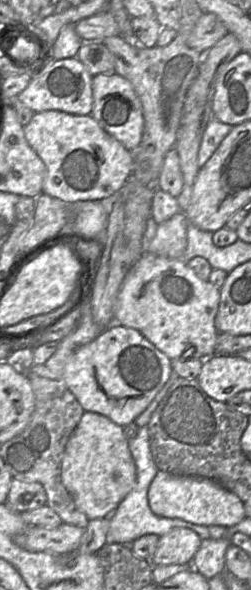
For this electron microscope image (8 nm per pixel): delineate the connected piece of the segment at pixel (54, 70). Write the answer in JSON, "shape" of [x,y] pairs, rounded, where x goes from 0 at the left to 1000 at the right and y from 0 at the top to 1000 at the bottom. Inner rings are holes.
{"shape":[[[179,85],[175,103],[179,103],[175,114],[163,119],[155,119],[139,129],[124,132],[124,137],[112,142],[112,146],[84,158],[68,161],[68,168],[88,176],[120,183],[135,192],[191,188],[191,186],[231,186],[231,188],[251,188],[291,195],[363,195],[363,186],[371,180],[371,151],[367,151],[371,129],[347,120],[335,108],[307,97],[239,100],[219,103],[183,102],[183,85]]]}

